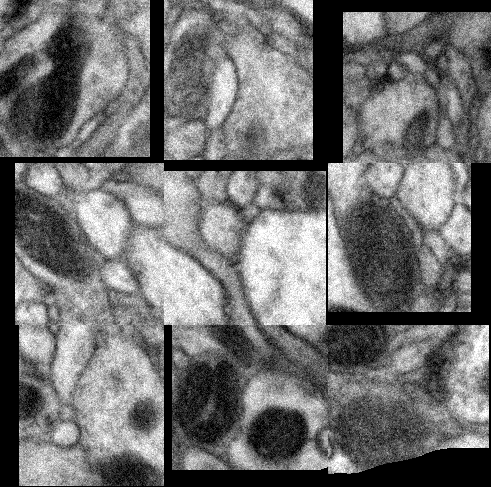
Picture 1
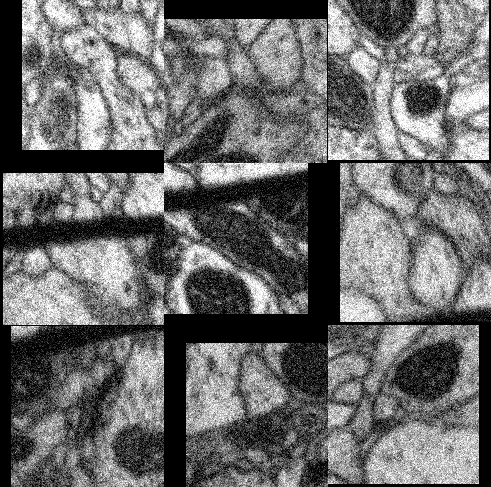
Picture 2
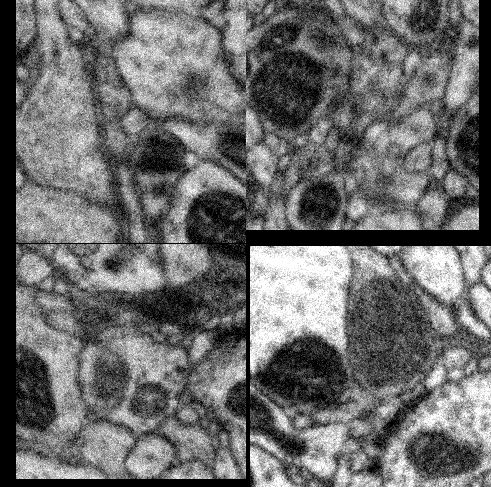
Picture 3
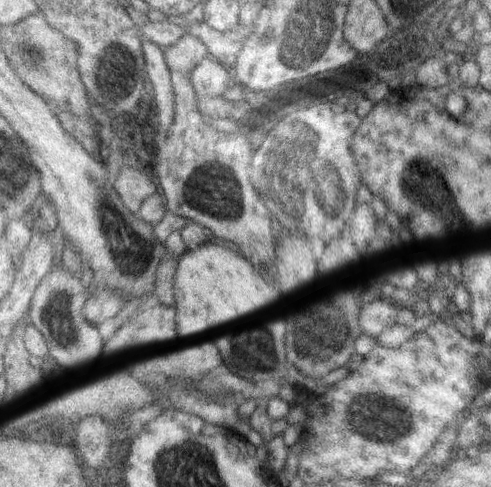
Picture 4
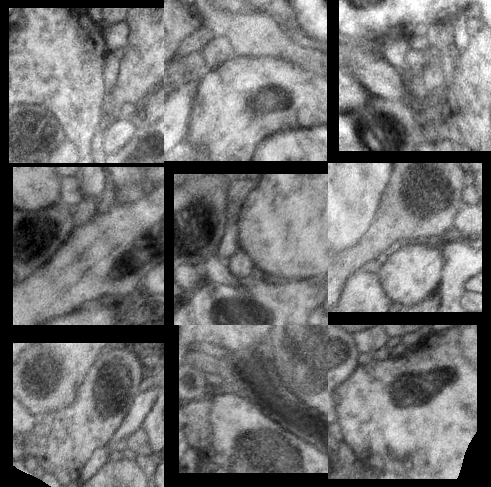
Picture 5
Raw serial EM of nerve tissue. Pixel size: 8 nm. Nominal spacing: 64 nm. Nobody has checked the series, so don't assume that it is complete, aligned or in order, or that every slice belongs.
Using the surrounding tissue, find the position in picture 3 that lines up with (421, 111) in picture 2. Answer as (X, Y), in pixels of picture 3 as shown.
(320, 211)

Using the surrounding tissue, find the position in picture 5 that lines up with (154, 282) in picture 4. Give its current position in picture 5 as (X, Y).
(223, 205)

